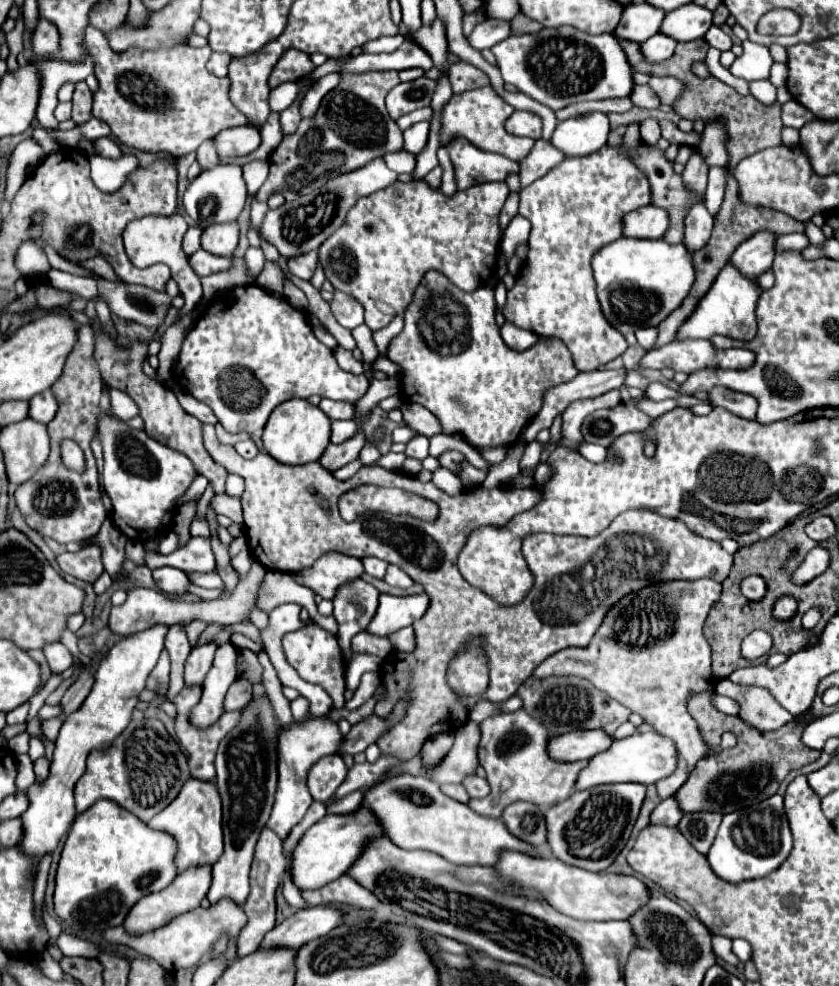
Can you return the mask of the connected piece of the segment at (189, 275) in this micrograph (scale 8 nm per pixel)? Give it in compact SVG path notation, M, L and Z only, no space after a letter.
M150 215L150 217L142 217L142 219L132 221L124 231L124 247L126 247L126 253L128 253L130 261L136 267L146 269L146 267L156 265L156 263L166 263L172 269L172 279L178 283L180 293L186 299L186 303L180 309L176 321L182 319L184 315L188 315L190 311L194 311L196 303L202 299L200 277L194 273L194 269L190 269L188 257L182 251L182 237L184 237L186 229L188 229L188 223L182 215L172 215L172 217L154 217L154 215Z

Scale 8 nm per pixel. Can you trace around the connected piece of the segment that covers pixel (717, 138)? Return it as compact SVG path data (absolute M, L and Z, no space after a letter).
M710 121L704 129L698 151L708 167L726 167L728 151L726 151L726 131L720 121Z

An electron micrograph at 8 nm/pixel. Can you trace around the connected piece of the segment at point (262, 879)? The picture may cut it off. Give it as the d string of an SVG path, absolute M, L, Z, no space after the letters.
M264 827L262 833L260 833L260 839L256 843L256 853L254 853L254 863L252 863L252 871L250 871L250 895L244 903L244 909L246 909L246 917L248 917L248 923L246 923L246 929L242 929L242 933L238 933L238 957L246 957L254 951L258 951L260 943L262 943L262 937L274 929L274 921L276 921L276 901L274 901L274 893L276 893L276 887L278 883L282 881L282 873L286 871L286 865L288 865L288 859L284 857L284 849L282 849L282 841L280 837Z

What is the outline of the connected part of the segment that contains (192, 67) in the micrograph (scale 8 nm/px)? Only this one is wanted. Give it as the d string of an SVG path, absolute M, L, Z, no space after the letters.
M90 27L86 33L88 51L94 63L94 75L98 79L92 115L96 119L106 121L122 145L144 153L170 153L172 157L180 157L190 151L196 151L206 139L216 137L224 129L248 125L248 117L240 113L228 97L230 79L220 79L206 71L206 61L212 53L210 47L196 49L190 45L176 45L172 49L158 49L148 53L140 49L114 53L102 35L104 33L94 27Z

